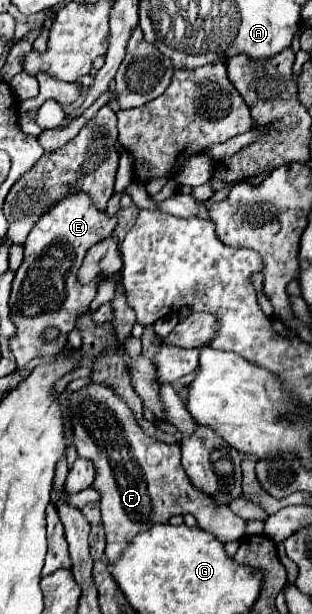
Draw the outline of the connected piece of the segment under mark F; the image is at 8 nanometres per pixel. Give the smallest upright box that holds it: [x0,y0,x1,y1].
[68,383,244,565]

